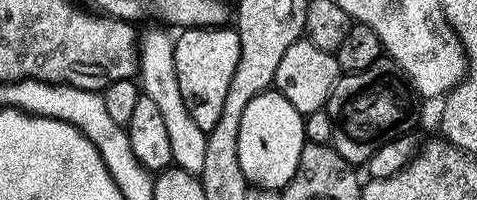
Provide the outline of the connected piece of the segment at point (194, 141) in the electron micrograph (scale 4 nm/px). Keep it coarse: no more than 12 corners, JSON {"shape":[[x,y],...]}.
{"shape":[[141,33],[141,95],[164,117],[174,160],[201,162],[207,132],[184,106],[174,40]]}

